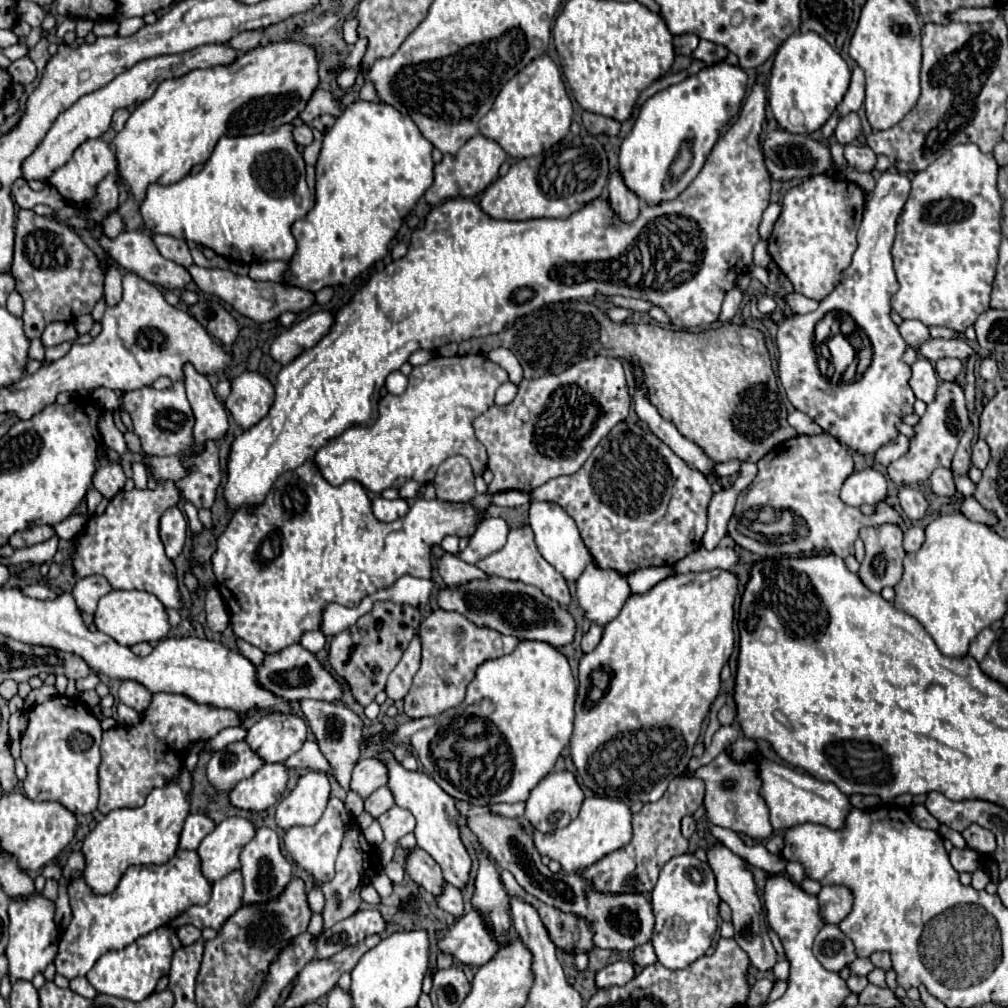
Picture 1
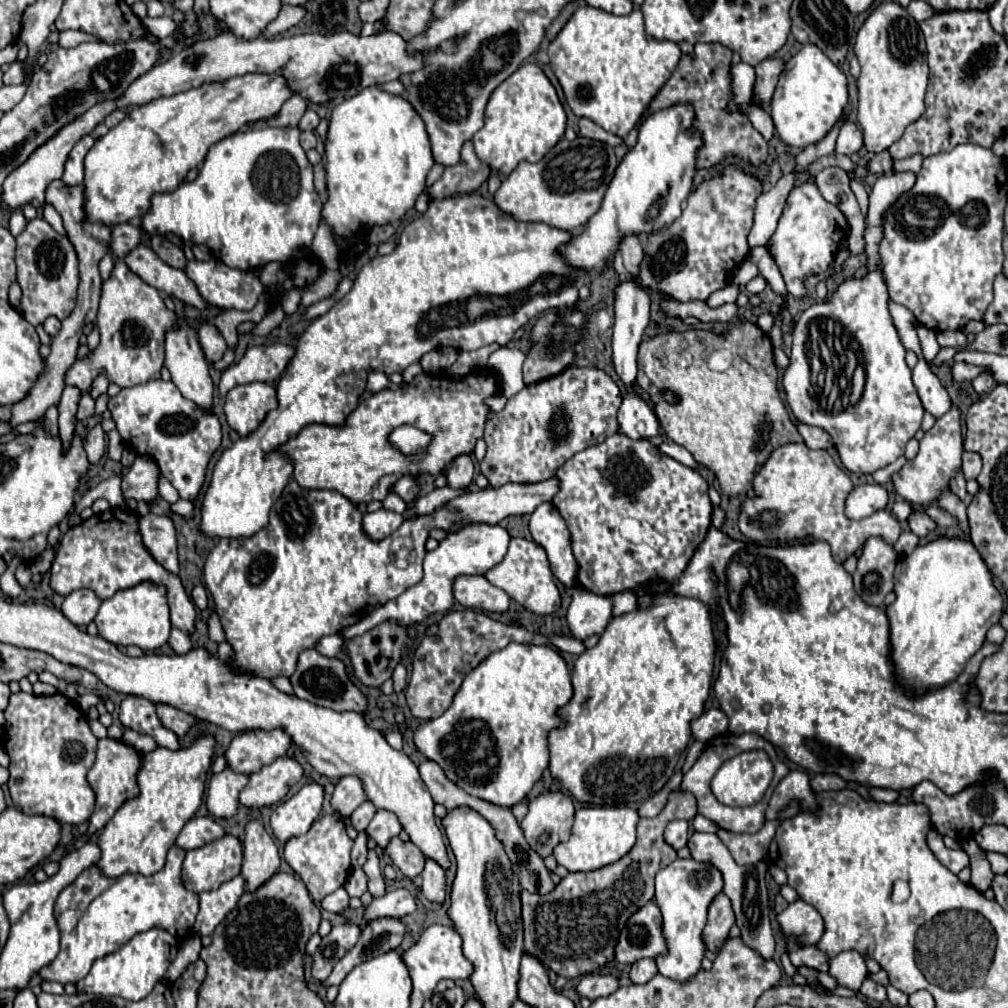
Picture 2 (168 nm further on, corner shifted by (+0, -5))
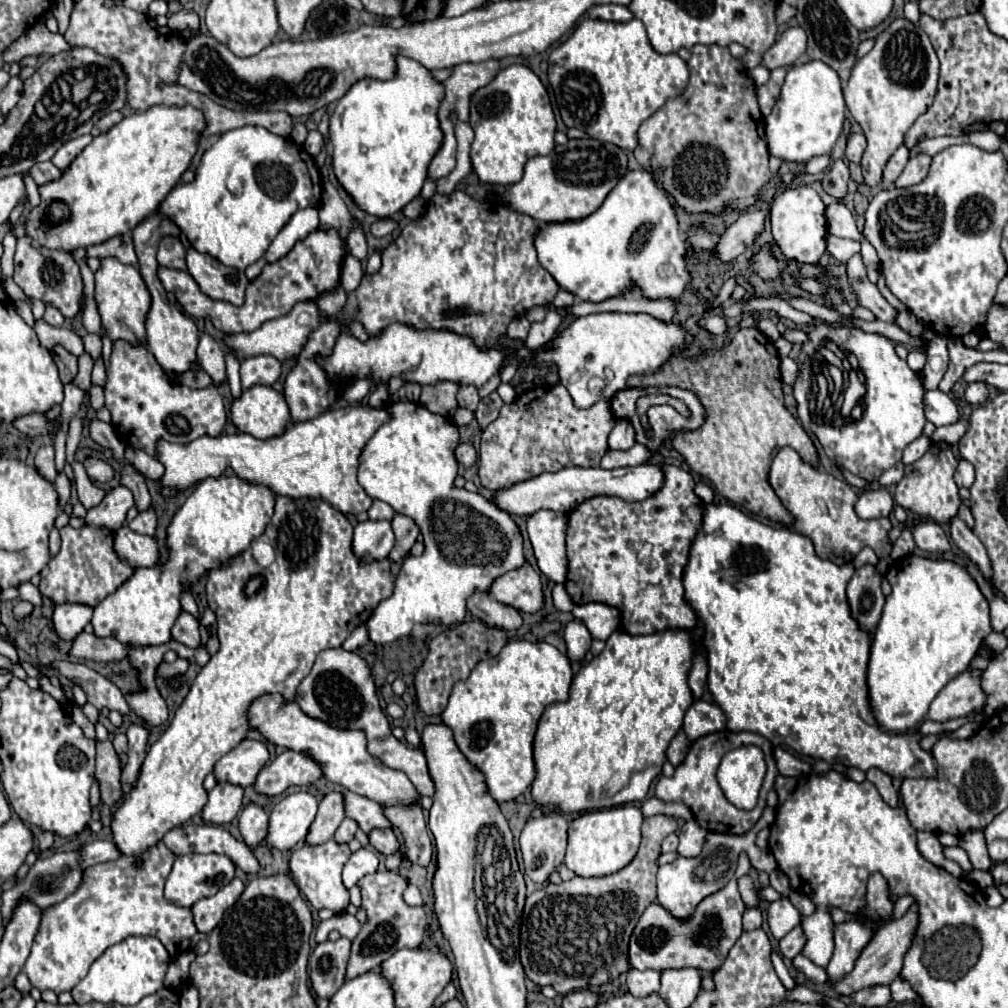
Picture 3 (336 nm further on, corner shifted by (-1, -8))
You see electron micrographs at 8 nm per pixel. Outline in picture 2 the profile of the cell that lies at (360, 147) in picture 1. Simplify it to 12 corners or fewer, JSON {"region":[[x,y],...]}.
{"region":[[377,87],[333,109],[323,221],[339,253],[415,207],[423,119]]}

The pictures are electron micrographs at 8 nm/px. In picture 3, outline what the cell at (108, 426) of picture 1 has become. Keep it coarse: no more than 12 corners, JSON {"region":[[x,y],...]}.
{"region":[[102,357],[94,363],[91,374],[93,384],[104,388],[106,370]]}

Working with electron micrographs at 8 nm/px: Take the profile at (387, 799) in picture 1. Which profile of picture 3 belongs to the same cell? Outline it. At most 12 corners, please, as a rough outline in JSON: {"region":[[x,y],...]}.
{"region":[[344,818],[338,826],[334,840],[350,842],[358,824],[350,818]]}

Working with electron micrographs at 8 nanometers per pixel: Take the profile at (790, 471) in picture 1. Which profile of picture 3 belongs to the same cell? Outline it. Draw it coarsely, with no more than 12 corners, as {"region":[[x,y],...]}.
{"region":[[792,448],[770,484],[820,558],[848,564],[864,546],[890,556],[890,520],[858,518],[858,495]]}

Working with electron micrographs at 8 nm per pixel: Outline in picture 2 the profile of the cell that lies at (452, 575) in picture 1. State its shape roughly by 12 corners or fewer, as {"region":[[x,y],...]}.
{"region":[[461,575],[453,595],[481,611],[509,609],[509,595],[483,575]]}

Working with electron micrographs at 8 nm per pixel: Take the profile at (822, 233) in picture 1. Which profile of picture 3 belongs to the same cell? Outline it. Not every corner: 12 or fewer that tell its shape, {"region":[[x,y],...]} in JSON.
{"region":[[810,186],[772,202],[772,236],[796,262],[824,254],[824,202]]}

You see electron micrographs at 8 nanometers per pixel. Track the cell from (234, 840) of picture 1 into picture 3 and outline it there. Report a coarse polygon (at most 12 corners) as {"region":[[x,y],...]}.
{"region":[[220,854],[176,856],[164,896],[192,908],[234,878]]}

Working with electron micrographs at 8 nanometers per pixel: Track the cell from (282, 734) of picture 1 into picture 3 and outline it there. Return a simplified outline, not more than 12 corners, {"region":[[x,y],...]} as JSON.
{"region":[[242,740],[224,754],[218,784],[250,786],[268,760],[260,740]]}

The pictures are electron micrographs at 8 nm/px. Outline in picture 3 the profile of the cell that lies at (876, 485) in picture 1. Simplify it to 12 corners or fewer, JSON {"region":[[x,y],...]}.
{"region":[[868,490],[858,498],[856,514],[864,520],[892,512],[888,490]]}

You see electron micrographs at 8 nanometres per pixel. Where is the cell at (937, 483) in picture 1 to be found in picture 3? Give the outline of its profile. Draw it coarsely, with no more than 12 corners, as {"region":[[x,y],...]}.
{"region":[[960,518],[950,522],[956,546],[990,582],[992,568],[984,544]]}

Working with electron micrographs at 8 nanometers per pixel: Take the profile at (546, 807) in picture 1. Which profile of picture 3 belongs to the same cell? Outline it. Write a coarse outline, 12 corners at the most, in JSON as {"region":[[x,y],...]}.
{"region":[[562,814],[526,822],[520,850],[526,876],[542,884],[564,862]]}

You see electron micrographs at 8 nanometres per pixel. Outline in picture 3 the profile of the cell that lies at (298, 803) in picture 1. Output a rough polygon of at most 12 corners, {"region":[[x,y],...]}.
{"region":[[310,792],[282,798],[270,812],[266,842],[292,850],[314,822]]}

